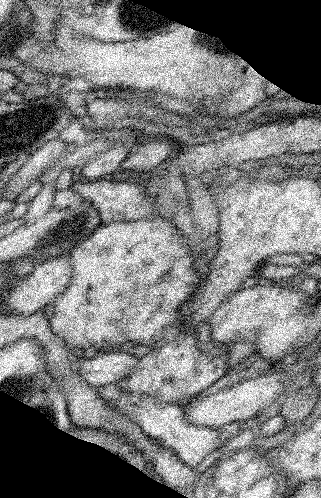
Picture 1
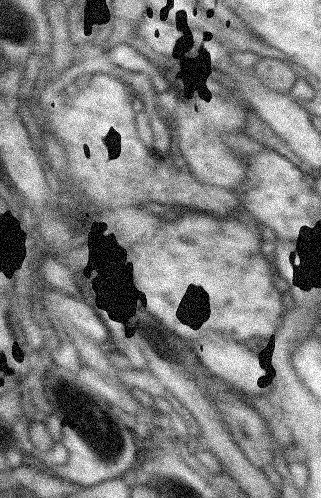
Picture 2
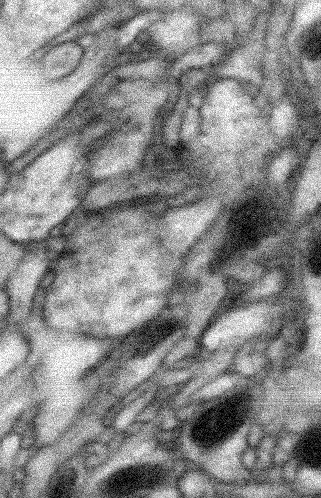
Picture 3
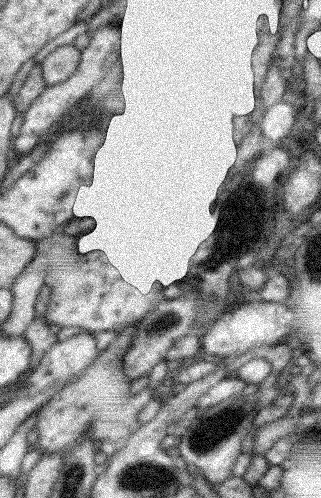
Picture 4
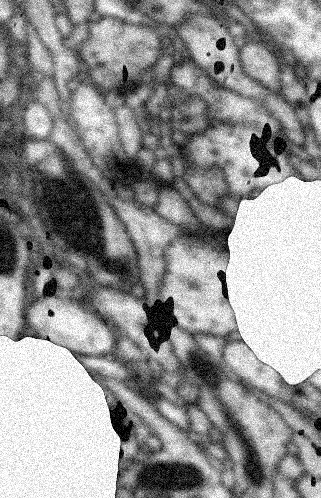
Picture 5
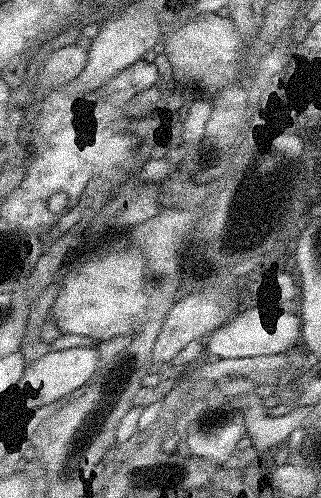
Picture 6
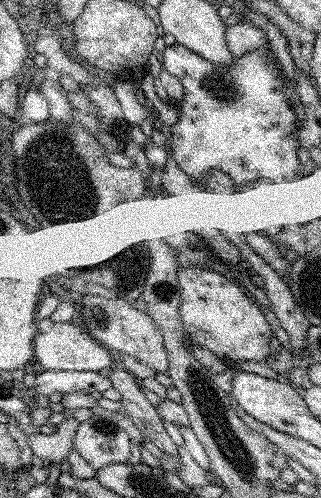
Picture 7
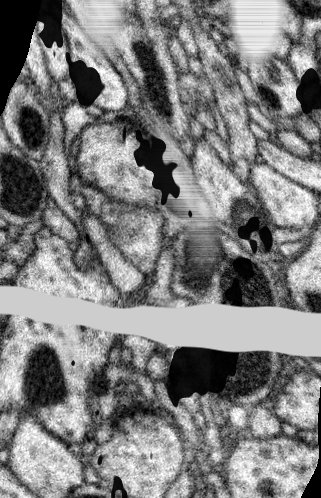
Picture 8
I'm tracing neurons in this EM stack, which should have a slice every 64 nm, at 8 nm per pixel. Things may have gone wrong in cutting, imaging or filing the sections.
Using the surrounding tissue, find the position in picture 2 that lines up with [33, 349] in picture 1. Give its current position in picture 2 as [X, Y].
[296, 347]

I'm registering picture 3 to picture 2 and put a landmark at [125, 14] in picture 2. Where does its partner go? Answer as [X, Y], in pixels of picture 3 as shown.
[208, 13]

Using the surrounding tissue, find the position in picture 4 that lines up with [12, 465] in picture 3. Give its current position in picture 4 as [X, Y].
[15, 469]

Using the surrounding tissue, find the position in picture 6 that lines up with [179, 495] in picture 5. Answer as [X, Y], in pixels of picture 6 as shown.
[145, 497]

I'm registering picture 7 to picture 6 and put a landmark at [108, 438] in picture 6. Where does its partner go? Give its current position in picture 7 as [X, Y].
[217, 465]

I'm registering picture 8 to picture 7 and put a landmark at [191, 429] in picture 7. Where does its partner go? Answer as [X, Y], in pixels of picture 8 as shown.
[178, 72]

